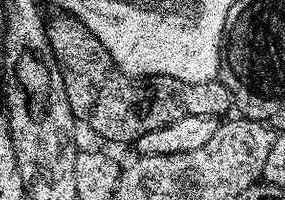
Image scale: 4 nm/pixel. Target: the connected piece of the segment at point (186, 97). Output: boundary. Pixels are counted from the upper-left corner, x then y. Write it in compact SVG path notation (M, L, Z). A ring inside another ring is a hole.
M58 16L46 23L47 25L47 42L51 46L51 53L55 55L55 60L59 64L59 71L65 80L65 96L69 96L69 108L73 108L76 119L80 123L83 122L95 134L100 134L103 138L108 138L111 142L127 142L133 144L141 136L145 136L145 132L153 132L157 128L166 128L167 125L173 124L177 120L182 120L184 116L209 116L210 118L222 119L224 116L230 115L233 110L233 103L231 101L231 93L229 88L225 88L222 80L214 82L186 82L185 80L177 80L173 76L153 76L152 78L132 78L127 73L124 67L120 66L116 59L109 56L109 52L97 40L97 36L93 36L83 27L83 23L70 16Z

